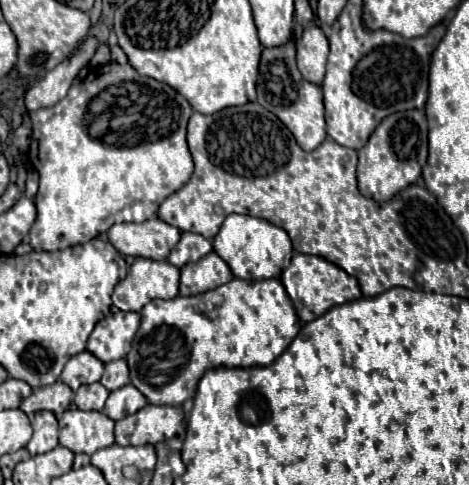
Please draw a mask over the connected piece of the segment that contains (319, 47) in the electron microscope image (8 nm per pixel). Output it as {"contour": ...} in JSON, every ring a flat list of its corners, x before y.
{"contour":[[309,26,303,30,297,42,297,64,305,80,321,84,325,76,325,62,329,54,329,42,319,26]]}

